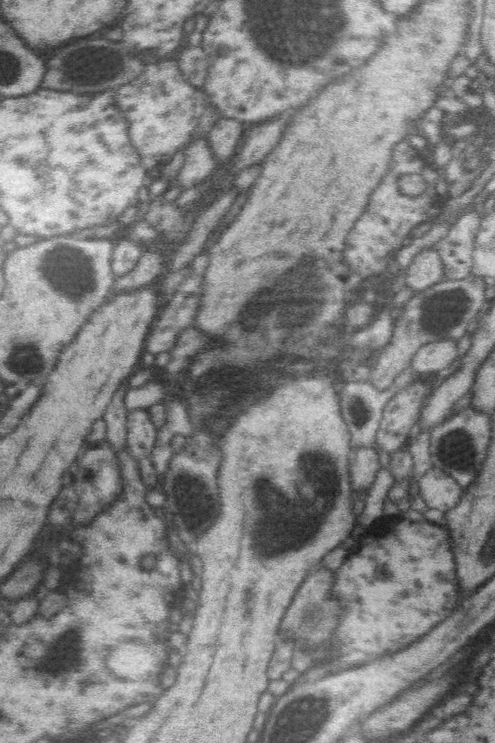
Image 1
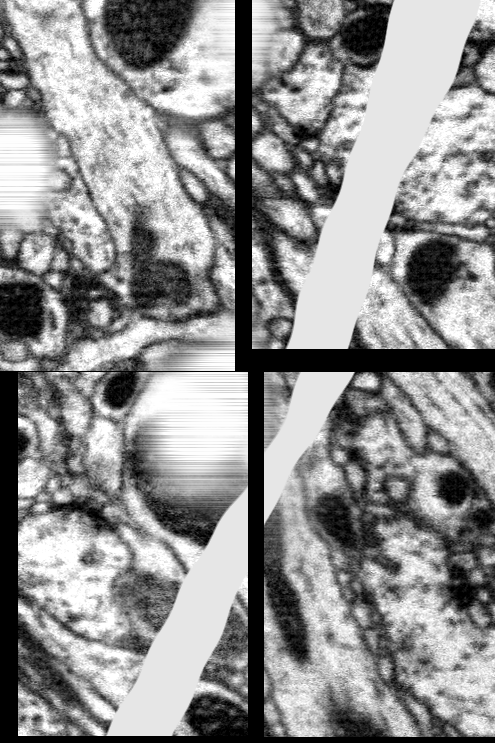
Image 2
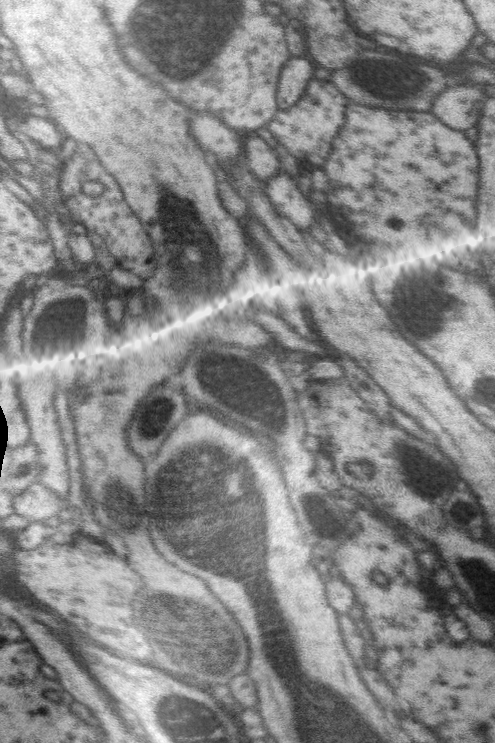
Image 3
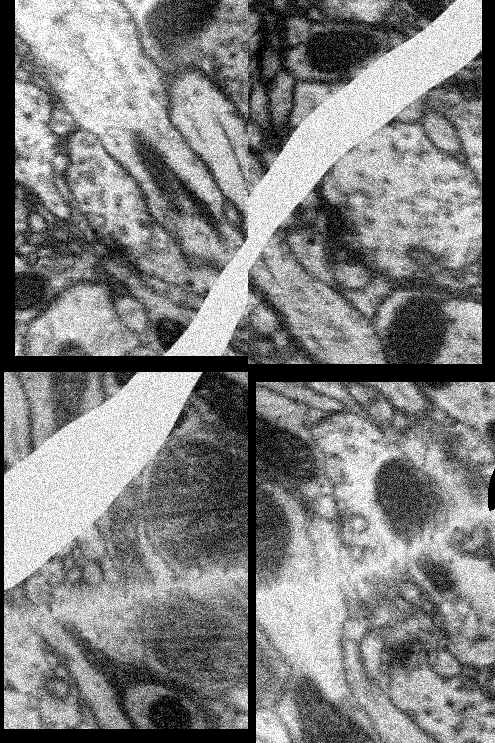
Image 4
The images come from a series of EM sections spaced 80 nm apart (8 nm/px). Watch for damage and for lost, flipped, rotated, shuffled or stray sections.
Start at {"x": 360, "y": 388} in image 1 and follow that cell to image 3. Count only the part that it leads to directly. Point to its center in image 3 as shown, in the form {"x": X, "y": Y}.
{"x": 152, "y": 422}

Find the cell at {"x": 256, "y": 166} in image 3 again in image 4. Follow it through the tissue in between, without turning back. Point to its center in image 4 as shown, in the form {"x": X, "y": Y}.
{"x": 251, "y": 172}

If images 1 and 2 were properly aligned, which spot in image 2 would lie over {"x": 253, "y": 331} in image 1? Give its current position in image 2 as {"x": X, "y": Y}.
{"x": 184, "y": 317}

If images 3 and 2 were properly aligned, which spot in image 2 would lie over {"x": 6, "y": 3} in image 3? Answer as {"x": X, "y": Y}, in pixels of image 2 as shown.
{"x": 2, "y": 0}

